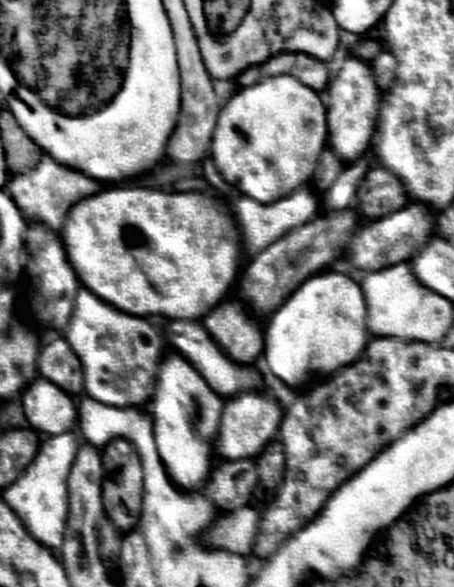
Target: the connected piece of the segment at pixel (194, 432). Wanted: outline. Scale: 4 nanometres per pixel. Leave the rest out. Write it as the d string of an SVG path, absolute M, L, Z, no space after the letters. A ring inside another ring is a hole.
M175 358L163 365L158 372L154 393L156 404L156 446L166 458L173 474L188 484L201 484L210 476L208 459L212 448L208 443L220 435L220 419L225 401L220 393L204 381L204 375L183 358Z

